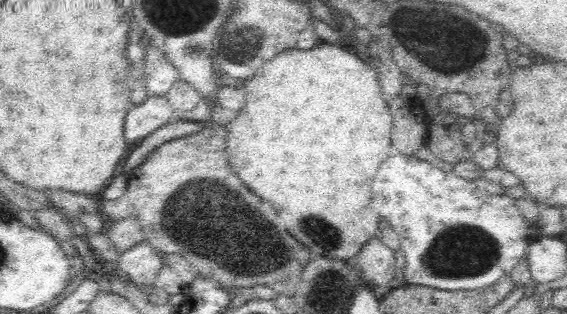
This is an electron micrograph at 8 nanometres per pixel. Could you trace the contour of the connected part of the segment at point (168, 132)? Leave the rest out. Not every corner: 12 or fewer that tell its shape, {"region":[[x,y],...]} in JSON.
{"region":[[181,116],[155,130],[126,156],[120,171],[129,175],[152,150],[165,142],[214,125]]}

